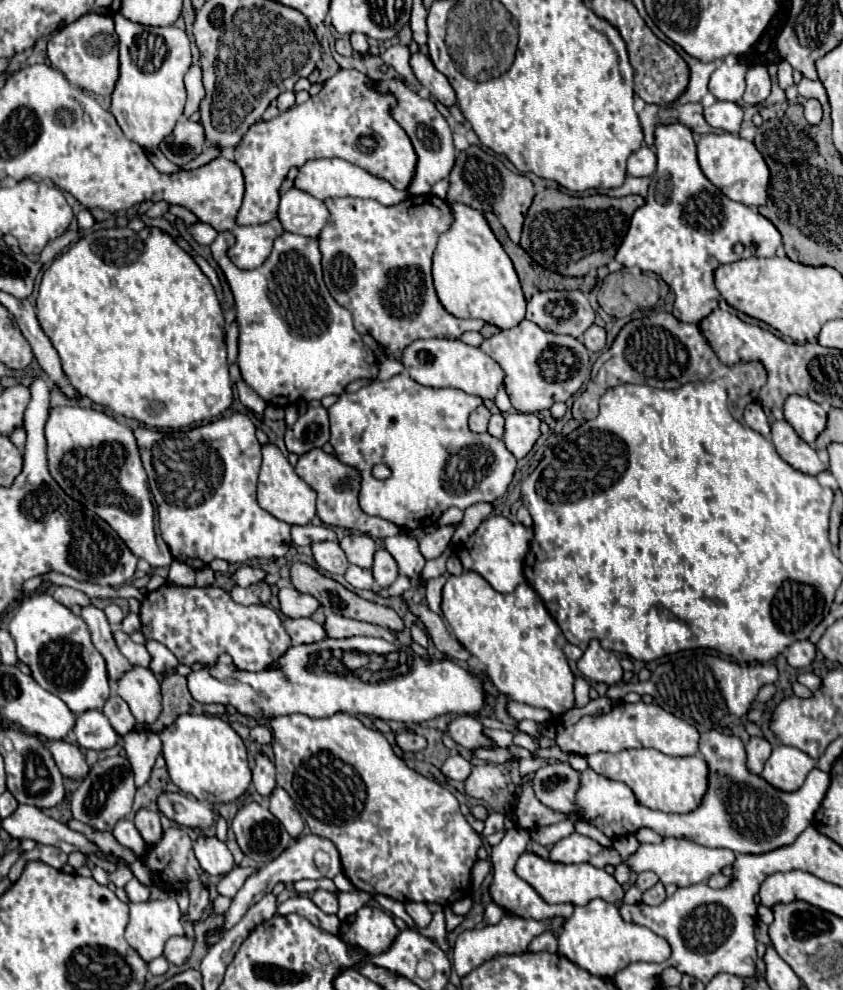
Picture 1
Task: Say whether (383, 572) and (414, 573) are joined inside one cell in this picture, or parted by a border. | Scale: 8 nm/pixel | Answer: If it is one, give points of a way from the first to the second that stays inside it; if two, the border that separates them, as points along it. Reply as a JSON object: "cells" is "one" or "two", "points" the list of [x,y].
{"cells":"two","points":[[383,547],[388,552],[390,552],[390,554],[394,557],[395,563],[398,563],[399,574]]}

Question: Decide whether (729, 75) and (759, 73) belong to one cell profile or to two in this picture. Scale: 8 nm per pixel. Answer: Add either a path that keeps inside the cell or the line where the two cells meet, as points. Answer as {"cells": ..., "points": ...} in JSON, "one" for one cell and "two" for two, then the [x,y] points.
{"cells":"two","points":[[742,104],[742,98],[746,89],[745,75],[747,74],[748,68]]}

